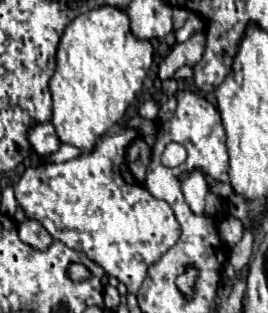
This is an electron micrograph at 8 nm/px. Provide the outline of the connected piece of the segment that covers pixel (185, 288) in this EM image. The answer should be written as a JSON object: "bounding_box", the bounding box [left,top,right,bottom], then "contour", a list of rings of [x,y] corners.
{"bounding_box":[176,270,198,296],"contour":[[[186,270],[184,274],[180,274],[178,276],[178,280],[176,280],[176,284],[178,284],[178,288],[180,288],[180,292],[184,294],[184,296],[192,296],[192,286],[194,286],[194,282],[196,282],[196,276],[198,276],[198,272],[196,270]]]}

